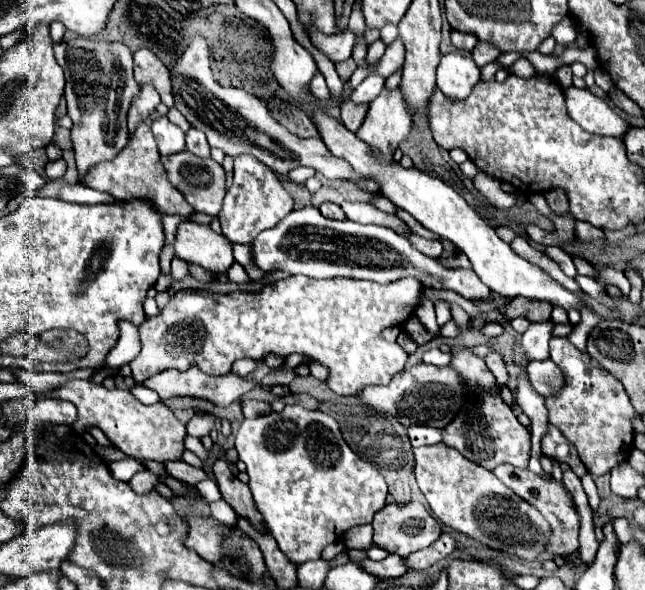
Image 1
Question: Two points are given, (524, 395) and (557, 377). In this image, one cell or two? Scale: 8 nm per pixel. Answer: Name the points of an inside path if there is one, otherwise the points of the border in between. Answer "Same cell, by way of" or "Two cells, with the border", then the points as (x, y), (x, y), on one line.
Two cells, with the border (525, 365), (531, 386), (541, 396), (545, 397)

